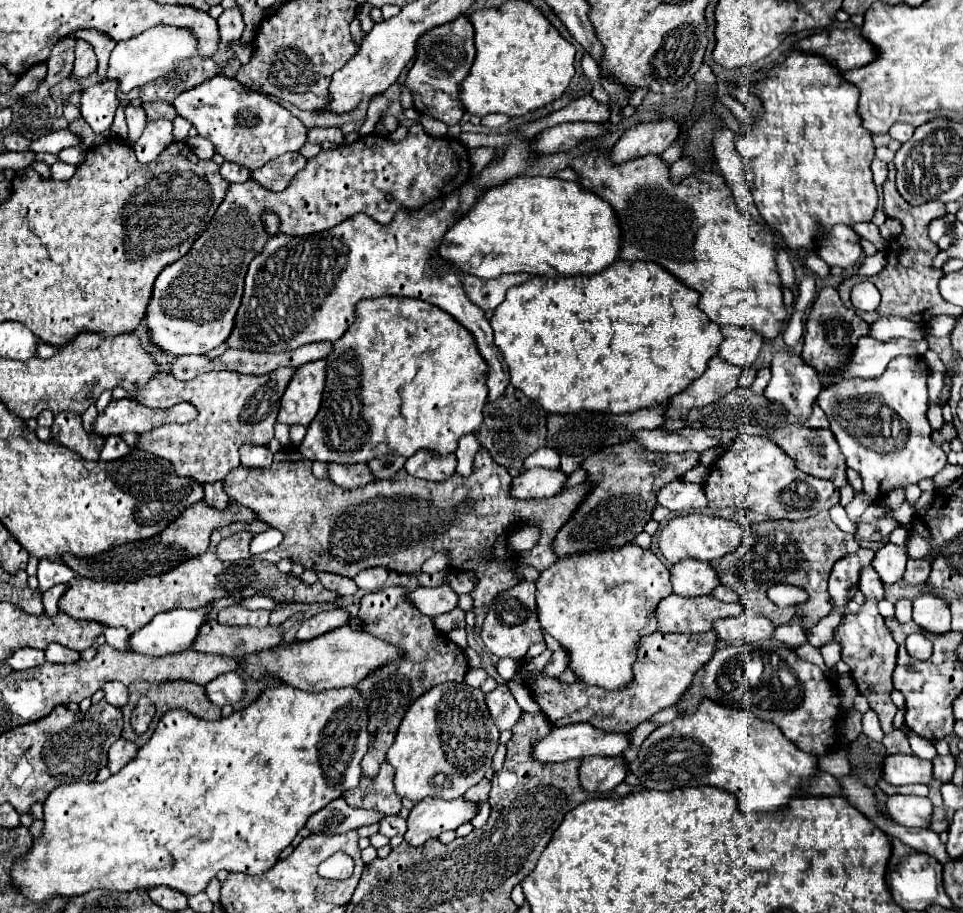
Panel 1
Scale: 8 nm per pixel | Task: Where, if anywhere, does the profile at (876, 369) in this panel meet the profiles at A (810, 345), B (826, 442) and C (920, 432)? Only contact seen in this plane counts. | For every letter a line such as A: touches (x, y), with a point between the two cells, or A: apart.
A: touches (851, 354)
B: apart
C: touches (885, 368)

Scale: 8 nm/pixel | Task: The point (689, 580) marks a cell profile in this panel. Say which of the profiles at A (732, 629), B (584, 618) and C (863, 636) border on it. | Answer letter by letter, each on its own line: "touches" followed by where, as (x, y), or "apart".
A: apart
B: touches (670, 579)
C: apart

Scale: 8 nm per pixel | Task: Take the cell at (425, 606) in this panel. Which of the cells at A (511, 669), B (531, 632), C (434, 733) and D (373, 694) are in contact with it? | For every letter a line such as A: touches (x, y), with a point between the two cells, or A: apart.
A: apart
B: apart
C: apart
D: touches (415, 607)

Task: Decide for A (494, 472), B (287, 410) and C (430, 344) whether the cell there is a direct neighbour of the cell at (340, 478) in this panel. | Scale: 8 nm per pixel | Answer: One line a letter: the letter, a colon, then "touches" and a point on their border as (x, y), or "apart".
A: touches (347, 488)
B: apart
C: touches (347, 464)

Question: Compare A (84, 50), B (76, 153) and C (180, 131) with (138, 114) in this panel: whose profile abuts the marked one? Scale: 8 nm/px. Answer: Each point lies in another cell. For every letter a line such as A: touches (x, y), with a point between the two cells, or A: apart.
A: apart
B: apart
C: apart

